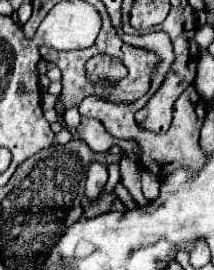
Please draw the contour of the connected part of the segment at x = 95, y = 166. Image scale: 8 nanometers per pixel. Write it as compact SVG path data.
M94 162L88 165L88 179L86 179L86 195L94 197L100 193L108 180L108 169L105 165Z

